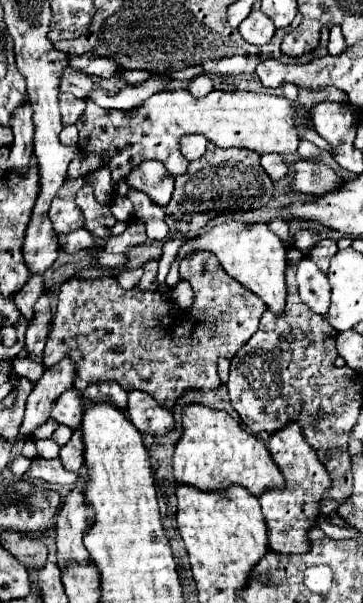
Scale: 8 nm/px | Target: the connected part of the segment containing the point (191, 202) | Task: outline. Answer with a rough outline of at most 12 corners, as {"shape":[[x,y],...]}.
{"shape":[[213,143],[165,207],[171,233],[273,195],[259,153]]}

